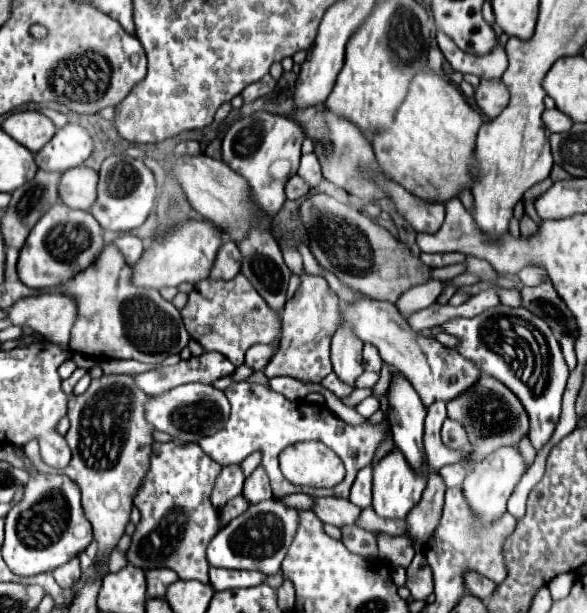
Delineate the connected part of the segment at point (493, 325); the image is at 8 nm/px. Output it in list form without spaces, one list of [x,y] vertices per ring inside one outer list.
[[[499,304],[499,324],[497,308],[489,308],[475,318],[453,318],[443,324],[443,330],[459,338],[457,350],[461,356],[471,360],[483,374],[495,376],[499,382],[511,388],[523,406],[527,406],[531,420],[529,440],[539,452],[551,440],[559,422],[561,398],[569,376],[561,346],[547,322],[525,308],[515,310],[511,306]]]

